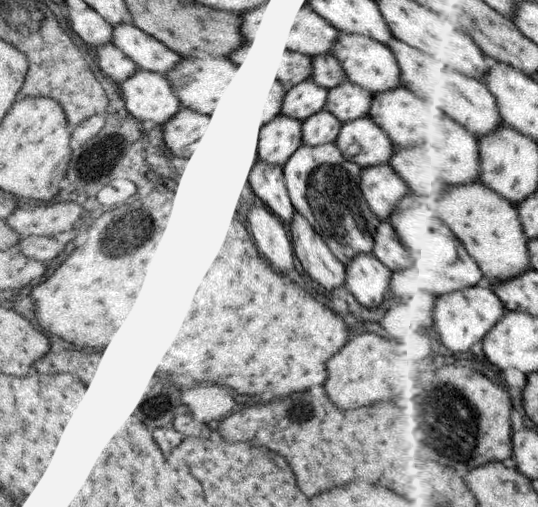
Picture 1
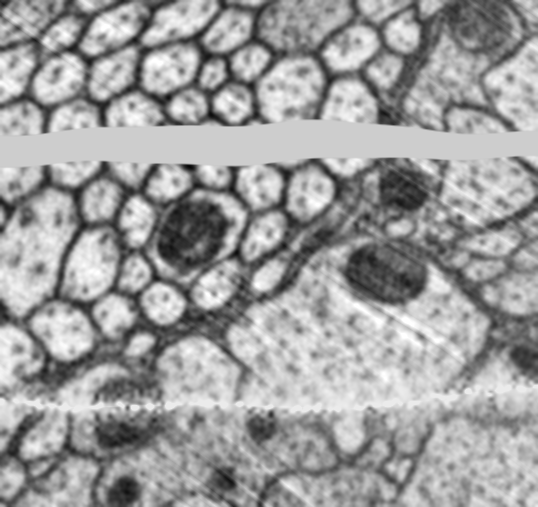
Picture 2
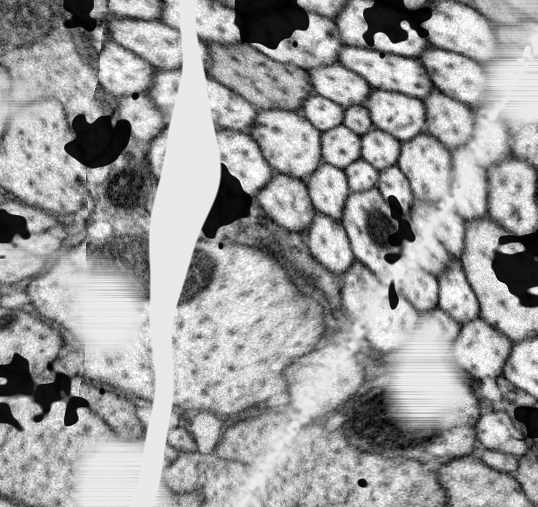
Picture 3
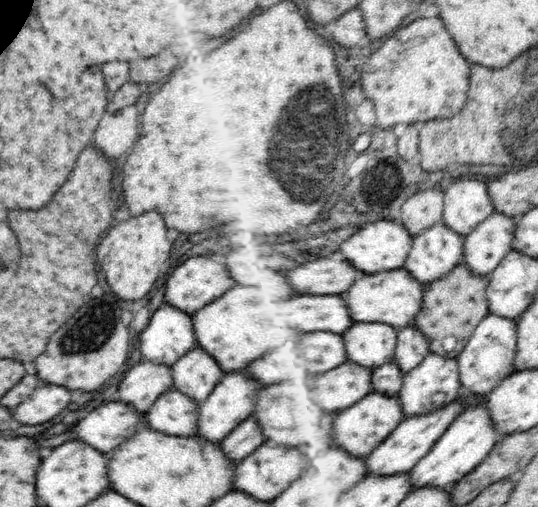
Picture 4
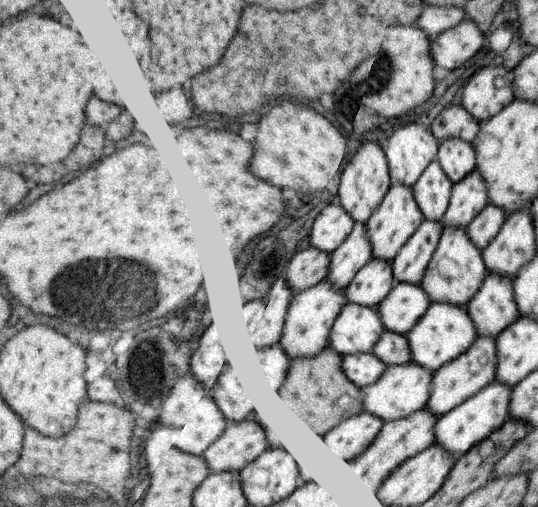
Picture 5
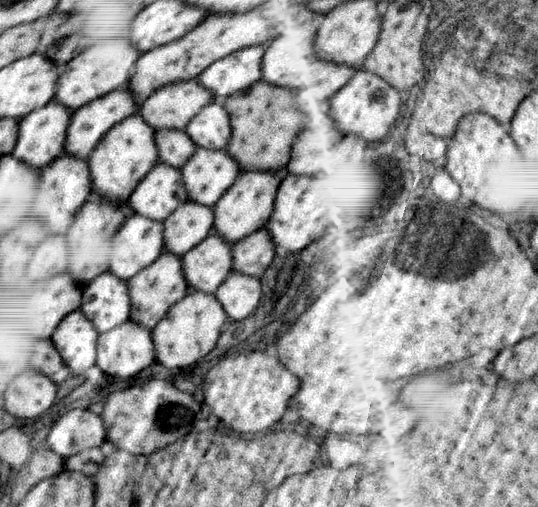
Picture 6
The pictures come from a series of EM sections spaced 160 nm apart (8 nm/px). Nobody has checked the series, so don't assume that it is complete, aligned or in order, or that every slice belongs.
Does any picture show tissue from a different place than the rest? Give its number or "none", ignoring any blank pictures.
none

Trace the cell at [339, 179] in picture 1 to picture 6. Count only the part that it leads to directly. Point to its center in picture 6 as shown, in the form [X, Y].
[154, 291]

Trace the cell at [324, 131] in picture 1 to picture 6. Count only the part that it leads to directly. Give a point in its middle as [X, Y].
[190, 225]

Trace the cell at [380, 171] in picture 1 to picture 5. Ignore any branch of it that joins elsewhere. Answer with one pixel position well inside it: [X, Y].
[467, 198]

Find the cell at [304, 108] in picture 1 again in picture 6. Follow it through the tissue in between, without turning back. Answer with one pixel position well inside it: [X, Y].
[211, 173]

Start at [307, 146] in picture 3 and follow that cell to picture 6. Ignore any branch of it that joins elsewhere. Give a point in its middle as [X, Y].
[249, 206]

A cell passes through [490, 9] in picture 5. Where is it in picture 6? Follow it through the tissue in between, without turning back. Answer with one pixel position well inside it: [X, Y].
[44, 464]

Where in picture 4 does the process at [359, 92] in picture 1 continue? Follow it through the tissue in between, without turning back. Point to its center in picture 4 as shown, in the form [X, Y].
[338, 388]

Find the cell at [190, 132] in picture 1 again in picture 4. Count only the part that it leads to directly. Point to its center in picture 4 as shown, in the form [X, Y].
[328, 276]

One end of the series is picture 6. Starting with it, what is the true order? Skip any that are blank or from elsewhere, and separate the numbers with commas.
6, 5, 4, 3, 2, 1

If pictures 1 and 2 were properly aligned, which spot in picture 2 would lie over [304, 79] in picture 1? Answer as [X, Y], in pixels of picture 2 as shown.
[245, 69]

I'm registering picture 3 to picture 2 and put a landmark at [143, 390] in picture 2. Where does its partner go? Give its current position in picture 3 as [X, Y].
[374, 396]

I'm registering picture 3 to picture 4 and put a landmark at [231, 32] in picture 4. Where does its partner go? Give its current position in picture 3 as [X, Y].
[53, 328]

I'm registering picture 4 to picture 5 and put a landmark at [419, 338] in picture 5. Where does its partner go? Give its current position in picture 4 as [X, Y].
[356, 412]

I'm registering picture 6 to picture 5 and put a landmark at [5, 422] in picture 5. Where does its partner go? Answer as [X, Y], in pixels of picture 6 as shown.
[525, 128]

